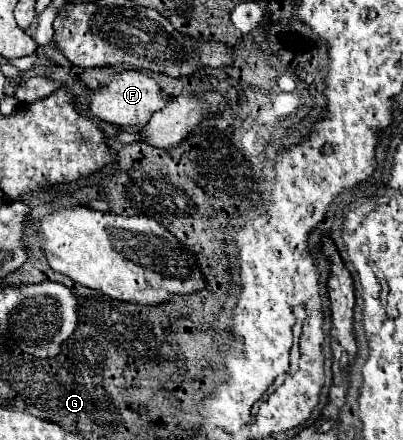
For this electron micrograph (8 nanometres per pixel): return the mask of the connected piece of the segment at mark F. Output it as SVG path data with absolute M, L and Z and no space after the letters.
M129 70L129 72L115 74L115 78L109 86L93 92L91 114L97 116L99 120L109 122L109 124L135 130L135 126L143 126L143 122L147 122L151 118L153 110L163 110L163 106L167 106L169 98L171 96L167 96L151 76L147 76L143 72Z

